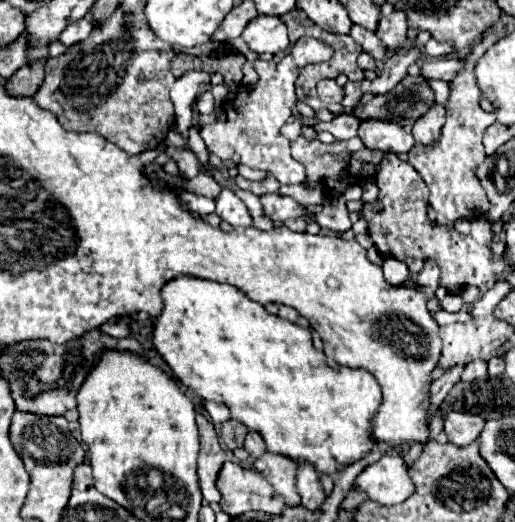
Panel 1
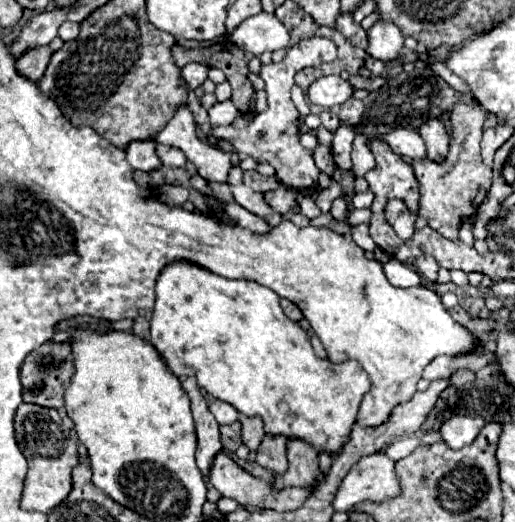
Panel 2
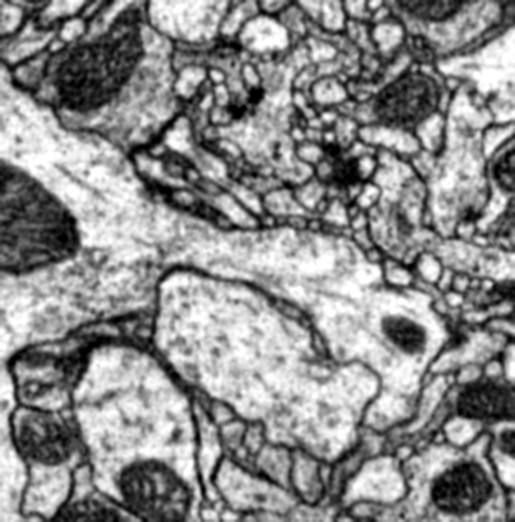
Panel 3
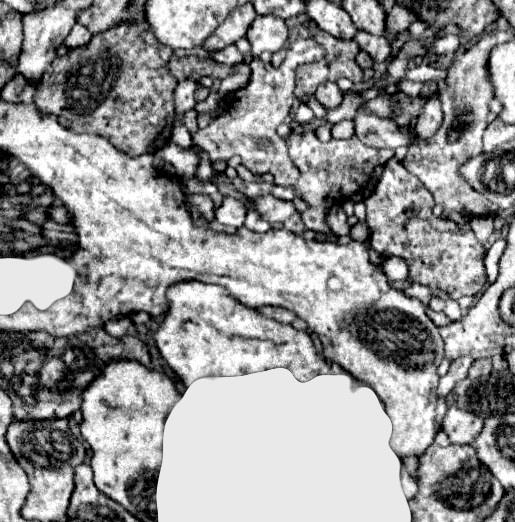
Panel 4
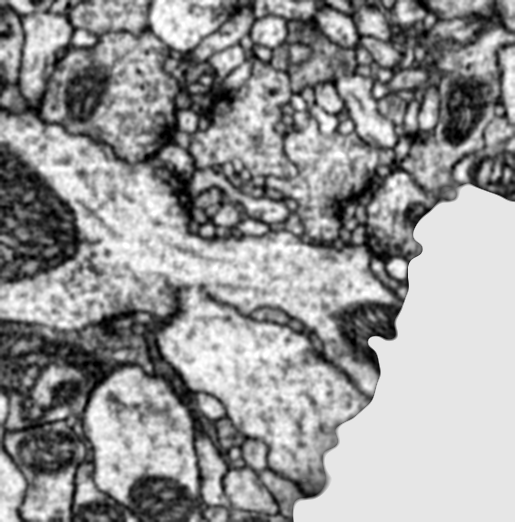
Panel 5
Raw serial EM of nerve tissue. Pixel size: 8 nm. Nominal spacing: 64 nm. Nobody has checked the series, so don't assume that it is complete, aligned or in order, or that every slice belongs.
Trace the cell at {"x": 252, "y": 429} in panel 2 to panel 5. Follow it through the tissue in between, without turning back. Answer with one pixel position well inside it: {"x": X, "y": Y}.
{"x": 255, "y": 455}

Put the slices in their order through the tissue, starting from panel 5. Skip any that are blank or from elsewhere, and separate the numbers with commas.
5, 4, 1, 3, 2

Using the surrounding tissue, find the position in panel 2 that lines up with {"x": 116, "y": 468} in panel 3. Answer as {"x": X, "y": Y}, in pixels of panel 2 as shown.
{"x": 116, "y": 468}

